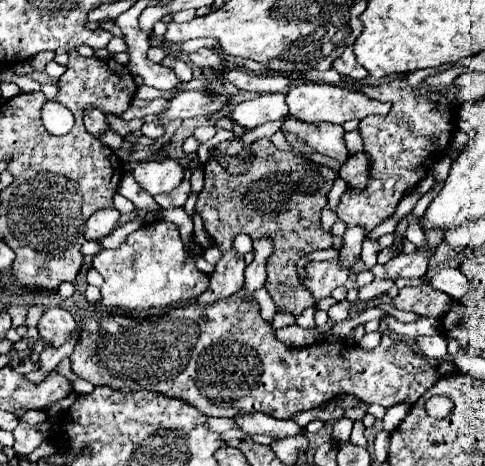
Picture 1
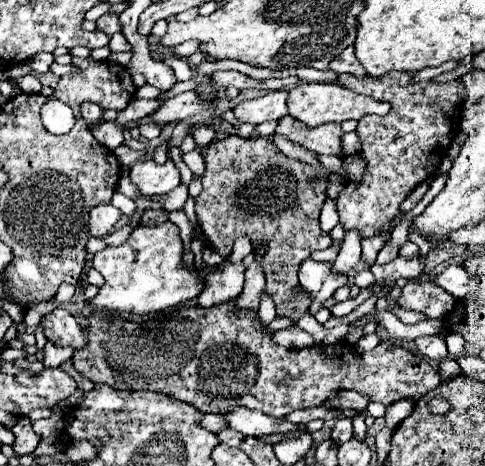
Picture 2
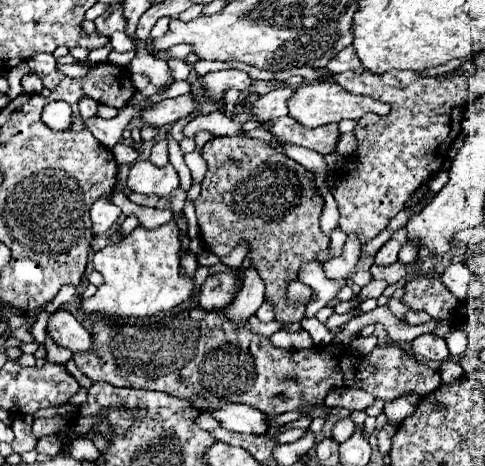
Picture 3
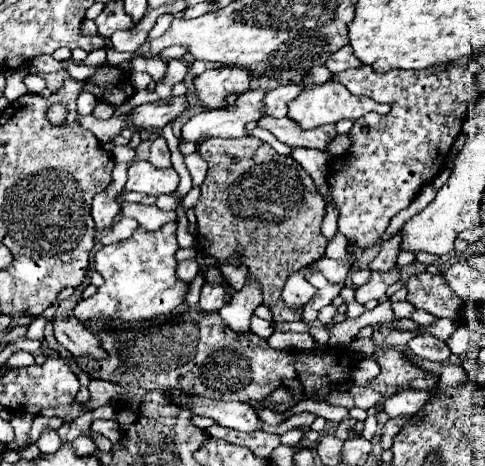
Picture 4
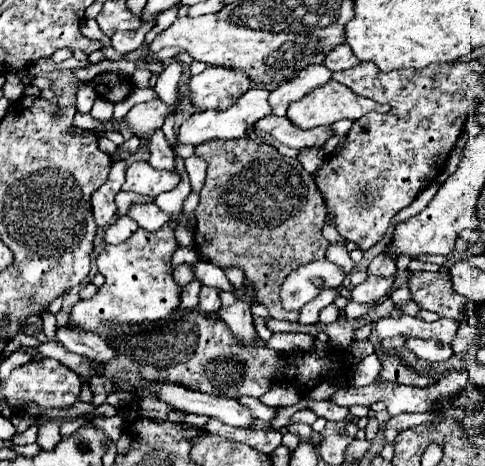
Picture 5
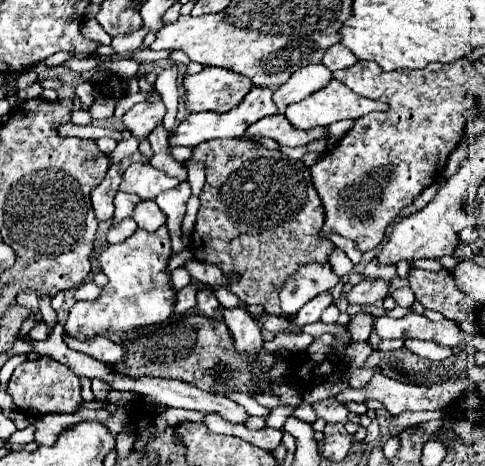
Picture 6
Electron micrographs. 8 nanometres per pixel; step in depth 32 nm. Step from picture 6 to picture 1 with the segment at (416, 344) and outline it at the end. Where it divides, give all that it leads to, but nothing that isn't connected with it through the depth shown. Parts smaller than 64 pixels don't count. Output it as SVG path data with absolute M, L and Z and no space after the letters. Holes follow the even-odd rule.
M436 334L436 336L418 336L416 338L416 344L420 348L420 352L426 356L426 358L432 358L432 360L440 360L446 356L446 340Z

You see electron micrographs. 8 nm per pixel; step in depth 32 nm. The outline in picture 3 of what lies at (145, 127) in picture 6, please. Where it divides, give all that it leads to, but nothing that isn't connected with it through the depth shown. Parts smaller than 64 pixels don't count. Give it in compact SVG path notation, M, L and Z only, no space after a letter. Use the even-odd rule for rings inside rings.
M188 92L188 94L182 94L182 96L172 98L172 100L162 100L156 106L144 110L142 122L146 126L162 128L166 124L172 124L172 122L196 112L196 110L198 110L198 104L194 102L194 96Z

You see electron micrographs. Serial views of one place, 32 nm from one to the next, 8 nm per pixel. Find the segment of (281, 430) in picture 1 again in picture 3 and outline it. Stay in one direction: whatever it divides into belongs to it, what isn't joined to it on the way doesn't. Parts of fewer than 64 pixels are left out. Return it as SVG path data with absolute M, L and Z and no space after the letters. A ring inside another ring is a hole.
M228 404L228 408L220 408L220 412L212 412L216 420L222 422L224 428L244 434L266 434L270 430L270 422L262 412L248 408L244 404Z

